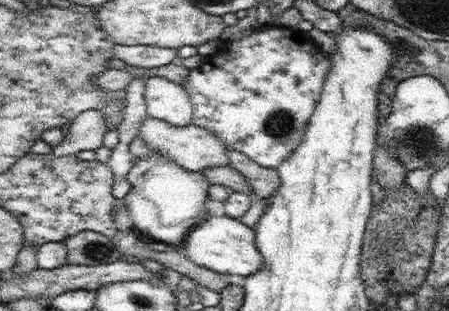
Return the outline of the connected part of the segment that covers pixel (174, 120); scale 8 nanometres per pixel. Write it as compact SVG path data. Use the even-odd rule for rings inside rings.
M163 75L145 81L143 99L147 105L147 117L161 119L173 127L185 127L191 123L193 103L189 101L187 91Z

